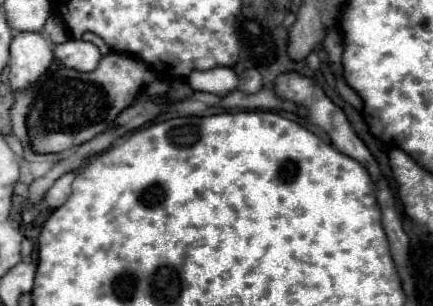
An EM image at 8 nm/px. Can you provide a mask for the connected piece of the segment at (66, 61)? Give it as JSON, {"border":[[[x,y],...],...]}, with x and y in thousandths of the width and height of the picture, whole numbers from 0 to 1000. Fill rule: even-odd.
{"border":[[[162,127],[139,147],[125,147],[125,186],[143,212],[166,219],[176,232],[217,232],[236,180],[222,160],[222,147],[180,134],[180,127]]]}

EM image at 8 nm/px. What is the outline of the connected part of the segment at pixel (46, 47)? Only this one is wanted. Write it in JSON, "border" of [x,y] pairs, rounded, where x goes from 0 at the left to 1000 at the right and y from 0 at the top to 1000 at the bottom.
{"border":[[[42,108],[23,147],[23,278],[28,297],[74,284],[120,206],[120,154],[97,108]]]}

